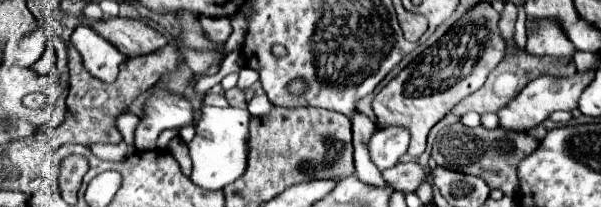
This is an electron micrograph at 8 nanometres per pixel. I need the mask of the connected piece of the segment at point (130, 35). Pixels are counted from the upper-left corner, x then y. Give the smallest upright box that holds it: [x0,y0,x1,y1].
[81,17,167,57]

